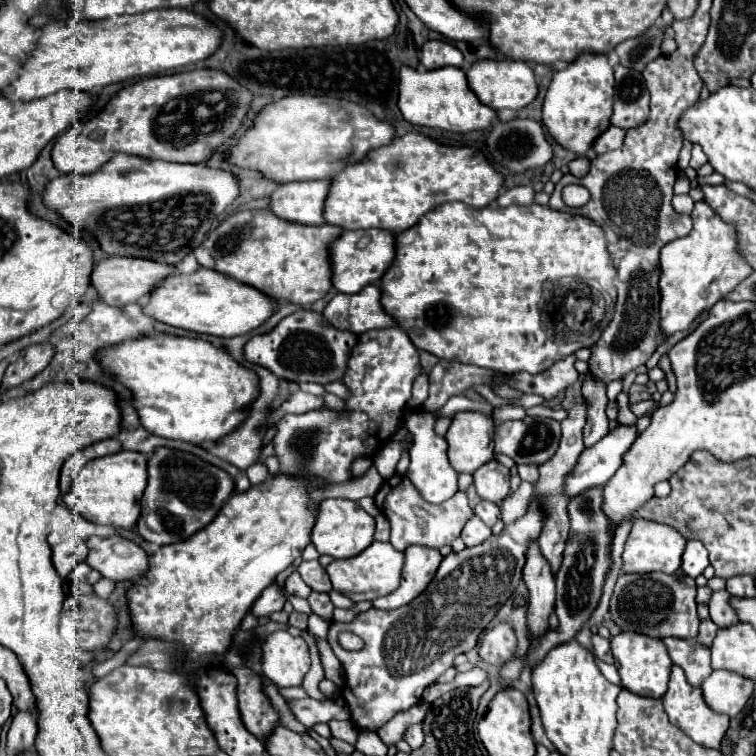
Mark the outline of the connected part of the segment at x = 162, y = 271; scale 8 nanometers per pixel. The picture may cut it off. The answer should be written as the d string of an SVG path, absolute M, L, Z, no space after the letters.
M106 258L100 260L90 276L90 284L94 286L98 298L110 306L126 306L132 302L138 302L142 296L150 294L150 290L156 286L156 282L160 282L162 278L166 278L168 274L172 274L172 266L160 266L160 262L146 262L142 258Z

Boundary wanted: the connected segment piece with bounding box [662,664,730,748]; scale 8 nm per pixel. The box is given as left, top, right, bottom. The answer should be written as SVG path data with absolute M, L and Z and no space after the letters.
M672 666L672 674L670 674L670 682L668 682L668 692L662 696L666 714L670 716L670 722L676 724L684 734L688 734L696 744L706 746L706 748L720 748L722 736L728 730L728 722L730 718L726 714L718 714L714 712L702 696L700 688L694 688L688 684L688 680L684 678L684 670L680 666Z

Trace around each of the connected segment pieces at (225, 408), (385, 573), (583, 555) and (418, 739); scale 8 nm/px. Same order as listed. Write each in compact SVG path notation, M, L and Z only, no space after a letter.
M178 336L124 340L102 348L98 364L132 392L140 424L162 438L192 444L218 440L242 422L246 406L258 396L256 374L204 340Z
M372 542L362 554L346 560L332 560L326 568L332 588L344 596L348 596L352 602L362 602L362 600L374 600L382 594L388 594L398 586L400 582L400 572L404 566L404 554L394 550L392 544L388 542Z
M602 486L588 488L582 494L570 498L570 502L568 502L570 534L568 534L566 548L562 552L562 566L558 568L558 572L554 576L556 578L556 606L554 606L554 610L558 616L558 628L548 628L544 636L530 640L530 646L528 646L528 652L524 658L516 658L516 660L512 660L512 664L502 666L502 670L498 672L498 682L502 684L502 688L508 688L514 680L518 680L522 668L538 666L538 662L544 660L544 654L548 650L572 640L582 630L582 626L590 620L592 612L596 610L600 596L602 596L602 586L604 586L606 574L612 566L610 518L606 518L602 504L604 504Z
M410 724L408 730L404 732L404 740L412 746L412 748L418 748L422 746L424 742L424 734L422 734L422 726L420 724Z

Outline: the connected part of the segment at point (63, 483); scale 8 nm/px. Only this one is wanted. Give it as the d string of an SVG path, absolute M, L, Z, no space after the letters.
M76 452L74 456L70 456L70 458L64 462L64 466L62 466L62 470L60 470L60 490L62 490L62 494L68 492L72 478L80 472L80 468L82 468L86 462L88 462L88 458L86 458L82 452Z

